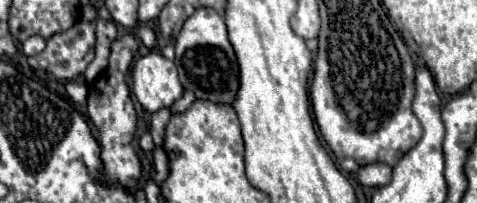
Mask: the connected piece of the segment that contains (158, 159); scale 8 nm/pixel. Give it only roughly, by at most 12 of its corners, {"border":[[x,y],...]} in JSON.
{"border":[[154,149],[154,181],[160,185],[168,175],[168,157]]}

